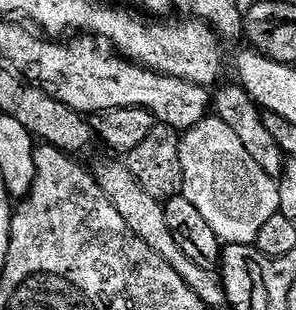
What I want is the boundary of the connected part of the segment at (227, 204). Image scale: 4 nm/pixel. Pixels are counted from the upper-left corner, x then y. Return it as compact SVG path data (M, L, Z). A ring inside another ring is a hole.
M217 117L202 119L185 132L181 140L182 195L200 209L200 217L212 225L219 239L226 243L253 244L268 217L279 214L280 193L276 180L252 161L252 153L244 149L236 133Z

